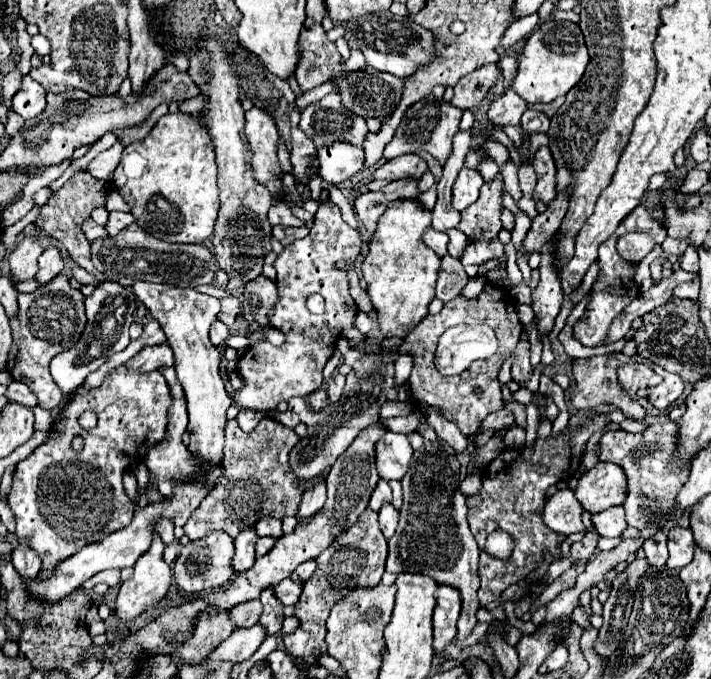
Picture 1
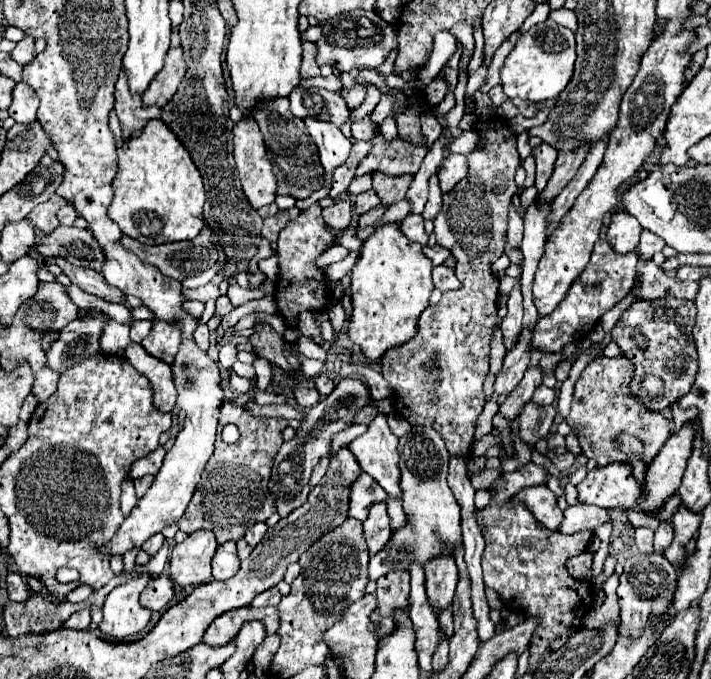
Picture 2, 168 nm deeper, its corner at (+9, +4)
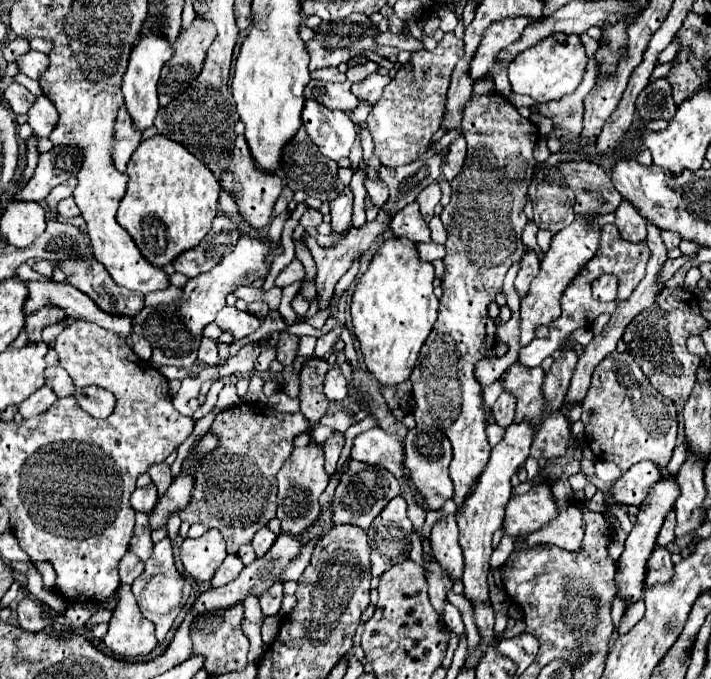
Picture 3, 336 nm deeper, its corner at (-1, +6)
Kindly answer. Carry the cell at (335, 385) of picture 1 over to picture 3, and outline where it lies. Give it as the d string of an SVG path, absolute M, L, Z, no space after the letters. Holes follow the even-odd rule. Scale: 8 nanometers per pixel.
M334 368L328 370L324 380L324 394L328 396L328 400L344 400L348 396L346 380L340 370L334 370Z

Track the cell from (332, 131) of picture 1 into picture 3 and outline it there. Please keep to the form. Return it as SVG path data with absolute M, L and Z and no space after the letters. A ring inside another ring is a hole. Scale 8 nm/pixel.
M310 80L304 92L306 100L322 102L330 110L354 110L358 106L358 98L350 92L350 82L344 84L336 82L322 82L322 80Z

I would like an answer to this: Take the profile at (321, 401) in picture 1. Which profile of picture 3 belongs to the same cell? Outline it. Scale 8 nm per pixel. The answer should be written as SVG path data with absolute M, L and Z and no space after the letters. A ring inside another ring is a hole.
M310 358L300 370L300 412L310 420L310 428L326 414L328 398L324 396L324 376L328 362L322 358Z

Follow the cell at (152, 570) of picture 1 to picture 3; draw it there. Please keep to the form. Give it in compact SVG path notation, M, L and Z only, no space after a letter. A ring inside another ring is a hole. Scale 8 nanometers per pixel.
M122 584L118 588L118 606L112 614L108 634L104 636L106 648L122 658L136 660L150 654L156 642L154 624L140 614L132 588Z

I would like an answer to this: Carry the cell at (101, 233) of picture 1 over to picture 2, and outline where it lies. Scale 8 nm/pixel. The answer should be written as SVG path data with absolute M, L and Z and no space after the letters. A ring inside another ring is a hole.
M62 206L62 208L58 210L58 220L60 220L60 224L64 224L64 226L72 226L76 218L78 218L78 214L76 214L76 210L70 208L70 206Z

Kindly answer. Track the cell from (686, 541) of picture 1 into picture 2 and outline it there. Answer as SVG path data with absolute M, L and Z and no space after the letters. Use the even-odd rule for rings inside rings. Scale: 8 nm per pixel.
M662 522L654 532L654 552L664 552L674 538L674 530L668 522Z

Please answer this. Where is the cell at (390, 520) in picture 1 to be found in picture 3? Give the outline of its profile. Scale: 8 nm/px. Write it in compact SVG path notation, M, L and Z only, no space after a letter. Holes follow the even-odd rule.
M396 496L374 518L368 530L368 542L372 548L372 576L384 574L396 562L410 556L410 534L412 522L406 516L406 502L402 496Z

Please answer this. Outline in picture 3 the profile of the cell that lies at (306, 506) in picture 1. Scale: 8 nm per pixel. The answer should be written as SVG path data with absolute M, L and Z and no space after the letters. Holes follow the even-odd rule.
M336 432L334 436L330 436L324 442L324 450L326 450L326 464L324 464L324 468L326 468L328 474L334 474L338 458L340 458L340 452L342 452L342 446L344 446L344 434L342 432Z

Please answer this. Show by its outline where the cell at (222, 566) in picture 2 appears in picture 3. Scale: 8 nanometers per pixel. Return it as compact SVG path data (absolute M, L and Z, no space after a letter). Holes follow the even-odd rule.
M228 554L226 560L222 562L222 566L218 568L218 572L214 574L212 586L224 586L224 584L236 580L236 576L240 576L242 568L244 568L244 564L242 564L240 556L238 554Z

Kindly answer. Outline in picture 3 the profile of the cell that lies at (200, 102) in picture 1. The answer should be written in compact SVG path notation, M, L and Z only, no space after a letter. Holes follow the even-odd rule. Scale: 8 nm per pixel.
M120 108L118 120L116 120L116 142L112 148L114 166L120 172L126 170L126 164L140 142L142 142L142 132L136 132L136 128L132 128L132 120L128 120L128 110Z

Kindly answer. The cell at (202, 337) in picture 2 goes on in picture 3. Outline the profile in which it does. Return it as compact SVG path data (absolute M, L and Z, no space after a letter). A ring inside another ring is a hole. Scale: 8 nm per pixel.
M202 338L200 350L198 350L198 360L208 364L208 366L216 366L218 364L218 348L216 348L216 340L212 338Z

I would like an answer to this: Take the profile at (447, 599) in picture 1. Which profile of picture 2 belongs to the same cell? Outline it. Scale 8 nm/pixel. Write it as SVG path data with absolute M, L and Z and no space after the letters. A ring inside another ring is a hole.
M442 550L438 558L432 558L426 562L426 590L430 604L434 610L444 610L448 604L452 604L454 590L458 584L458 568L454 564L454 558Z

